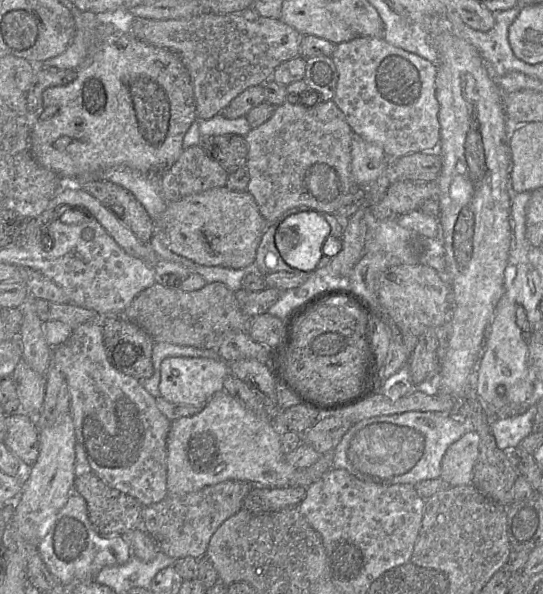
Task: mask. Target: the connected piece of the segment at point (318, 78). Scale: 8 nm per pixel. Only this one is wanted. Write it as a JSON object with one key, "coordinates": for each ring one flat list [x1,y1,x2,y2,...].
{"coordinates":[[313,56,306,59,305,82,311,89,306,94,311,94,316,98,319,96,321,101,330,101,333,99,337,81,338,72,332,57]]}

